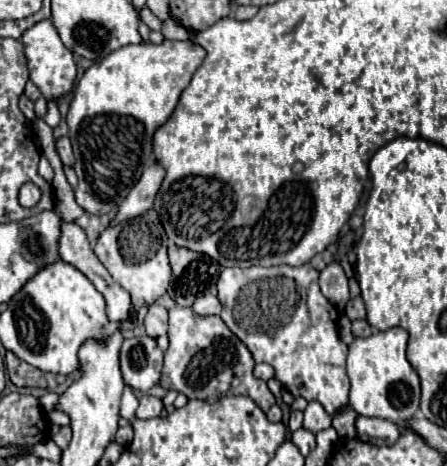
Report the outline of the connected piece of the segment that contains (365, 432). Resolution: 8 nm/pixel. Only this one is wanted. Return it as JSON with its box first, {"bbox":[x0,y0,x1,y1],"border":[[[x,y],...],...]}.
{"bbox":[355,415,401,445],"border":[[[363,415],[357,417],[355,431],[357,431],[359,439],[363,439],[371,445],[395,443],[395,439],[401,435],[399,427],[393,421],[379,419],[379,417],[363,417]]]}

